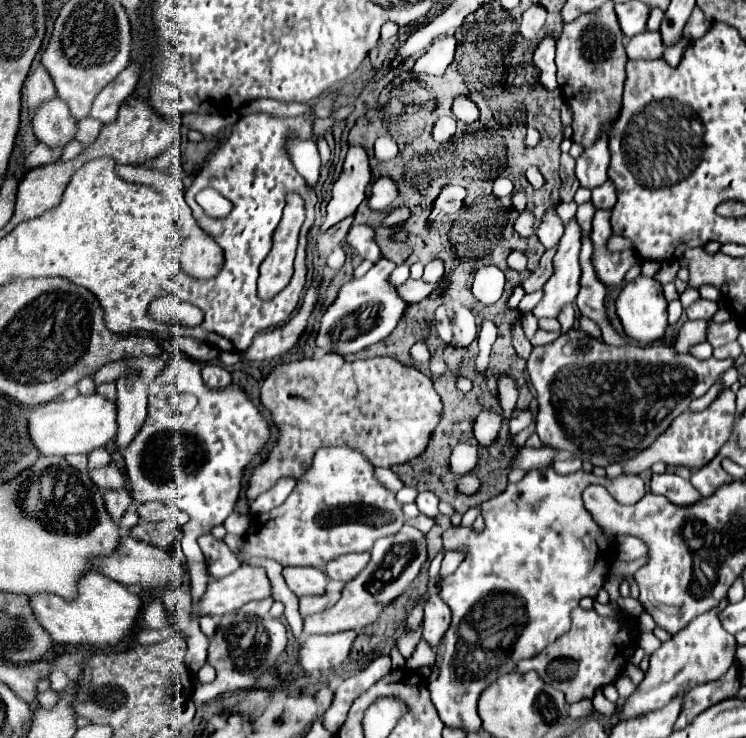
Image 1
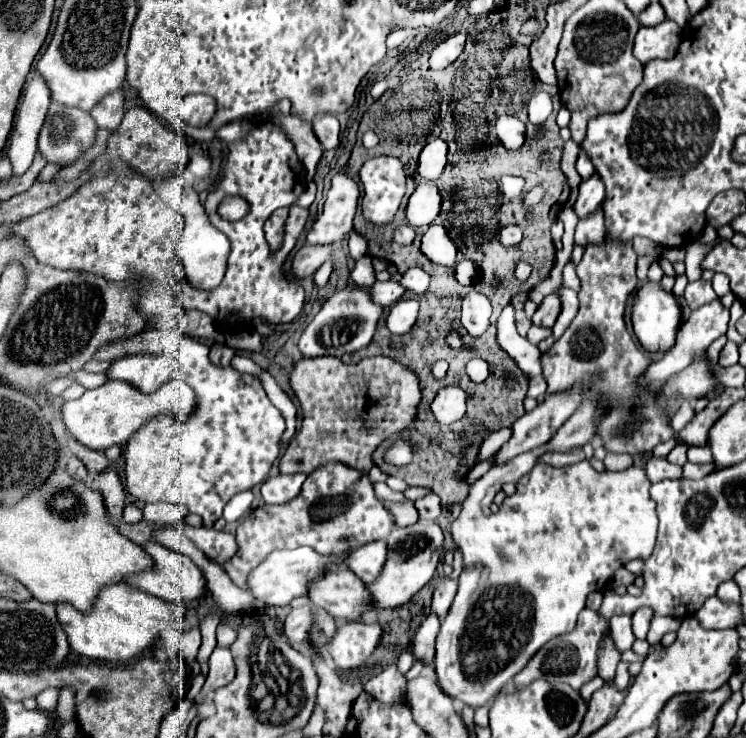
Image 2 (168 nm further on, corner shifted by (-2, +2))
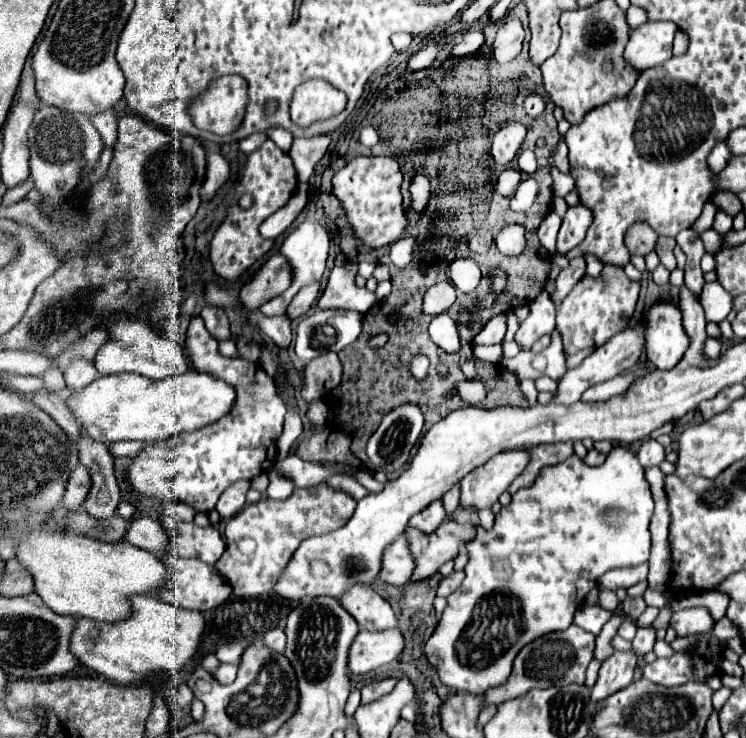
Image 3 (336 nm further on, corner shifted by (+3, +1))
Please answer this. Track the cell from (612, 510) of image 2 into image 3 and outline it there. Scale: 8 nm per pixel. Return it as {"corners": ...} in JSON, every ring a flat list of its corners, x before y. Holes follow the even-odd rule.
{"corners":[[615,447,607,461,599,467,589,467,587,463,583,463,577,455,569,457,567,461,553,465,553,467,543,467,541,473,537,475,537,479,533,481,531,487,519,489,513,497,511,503,507,507,501,507,501,511,495,517,495,525,493,529,485,531,483,527,477,529,477,535,467,541,467,551,469,551,469,561,465,565,465,579,461,583,461,587,447,597,447,607,433,631,433,635,429,637,429,641,425,643,425,655,427,661,437,669,437,675,441,679,443,685,455,689,455,691,465,691,471,695,481,695,491,687,497,687,501,683,505,683,509,679,509,673,513,669,513,661,517,657,517,653,531,641,535,641,541,635,553,633,553,631,565,631,571,623,573,623,573,615,579,609,579,605,585,601,585,597,589,595,589,591,597,585,599,577,607,571,611,571,613,567,631,567,631,565,641,565,649,561,649,553,651,553,651,533,649,533,649,519,653,513,653,499,651,499,651,491,649,491,649,483,645,479,645,473,641,471,641,465,637,461,637,457,633,453,629,453,623,447]]}

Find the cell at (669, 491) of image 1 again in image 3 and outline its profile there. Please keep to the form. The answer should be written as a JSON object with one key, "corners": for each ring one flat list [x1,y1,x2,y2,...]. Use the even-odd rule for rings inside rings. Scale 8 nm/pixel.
{"corners":[[647,439,647,441,641,445,637,457,639,457,639,463,641,463,643,469,647,469,647,467,657,467,657,465,661,465,661,461,665,459,665,449,663,449,657,441]]}

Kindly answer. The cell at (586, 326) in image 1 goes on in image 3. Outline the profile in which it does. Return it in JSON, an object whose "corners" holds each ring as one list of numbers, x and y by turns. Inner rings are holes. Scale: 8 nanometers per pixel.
{"corners":[[583,203,569,207,565,217,563,217,563,225,559,229,557,251,561,255,567,255,571,249,581,245,581,241,587,235,587,229,589,229,591,221,593,221,593,215,591,215,589,207,585,207]]}

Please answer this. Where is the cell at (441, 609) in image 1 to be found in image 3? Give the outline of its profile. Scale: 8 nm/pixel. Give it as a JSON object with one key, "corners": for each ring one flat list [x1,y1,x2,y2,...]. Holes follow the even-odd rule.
{"corners":[[453,571,451,575,447,575,447,577,443,577,441,581,439,581,439,587,437,587,437,597,449,597,459,585,461,585,461,581,463,581,463,571]]}

